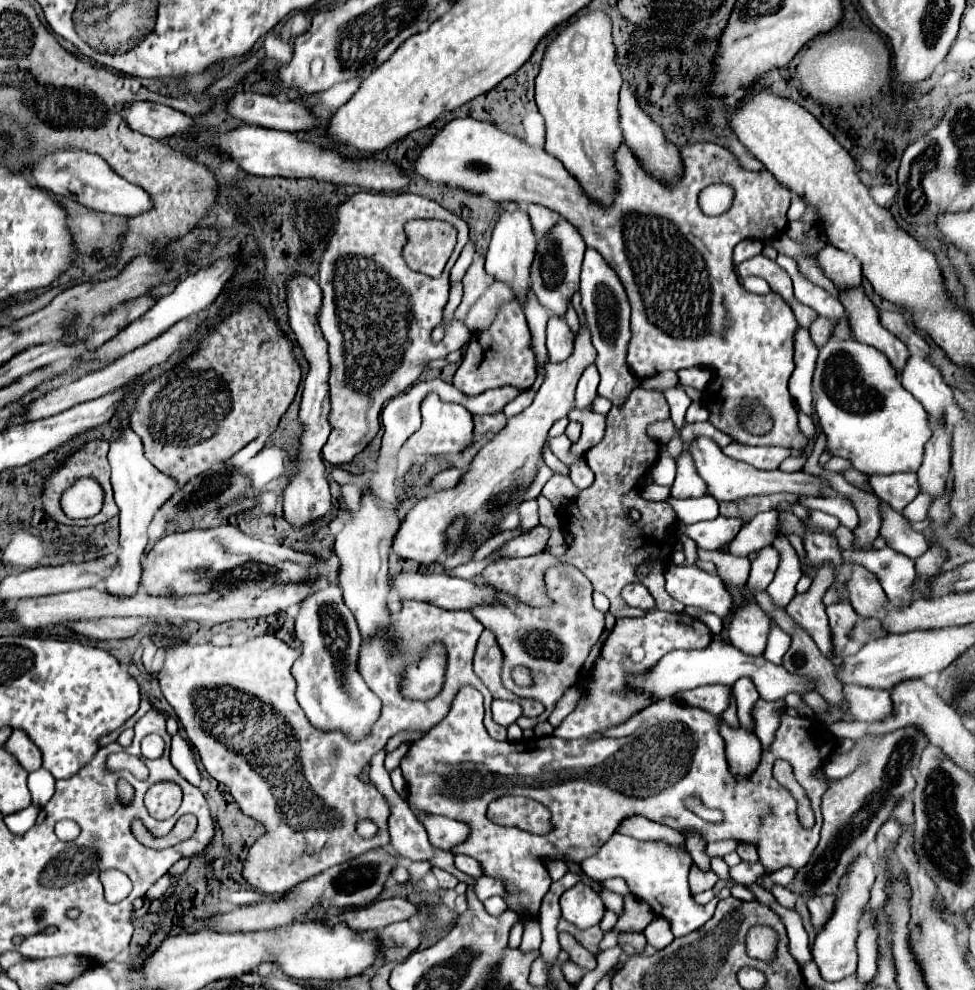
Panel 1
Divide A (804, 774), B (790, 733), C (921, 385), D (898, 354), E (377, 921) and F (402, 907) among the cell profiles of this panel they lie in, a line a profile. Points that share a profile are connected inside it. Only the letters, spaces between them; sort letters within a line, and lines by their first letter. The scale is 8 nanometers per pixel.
A B
C
D
E F

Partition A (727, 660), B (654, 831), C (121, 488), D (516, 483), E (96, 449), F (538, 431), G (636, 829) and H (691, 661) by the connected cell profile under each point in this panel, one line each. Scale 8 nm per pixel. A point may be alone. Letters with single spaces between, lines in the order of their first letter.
A H
B G
C
D F
E

